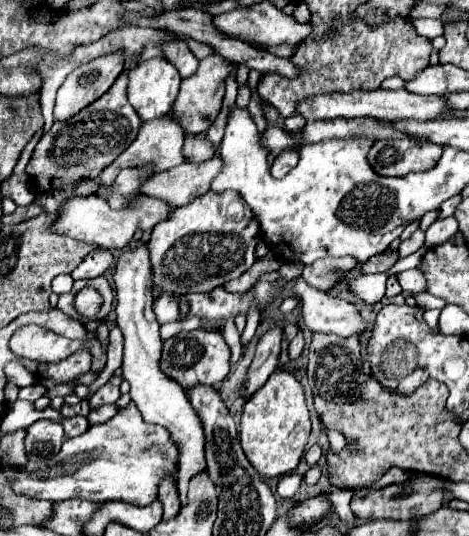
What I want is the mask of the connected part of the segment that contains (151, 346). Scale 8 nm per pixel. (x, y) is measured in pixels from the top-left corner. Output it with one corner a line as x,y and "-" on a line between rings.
139,245
135,251
125,251
115,265
115,289
117,289
117,325
125,337
125,353
123,353
123,377
131,383
131,399
137,403
143,419
147,423
157,423
169,429
177,445
181,447
181,479
177,481
181,507
187,503
187,483
193,475
205,471
205,435
201,431
201,419
197,419
197,411
191,407
185,391
177,387
171,379
161,375
157,361
161,357
161,337
159,325
153,315
153,285
149,283
149,255
145,245

